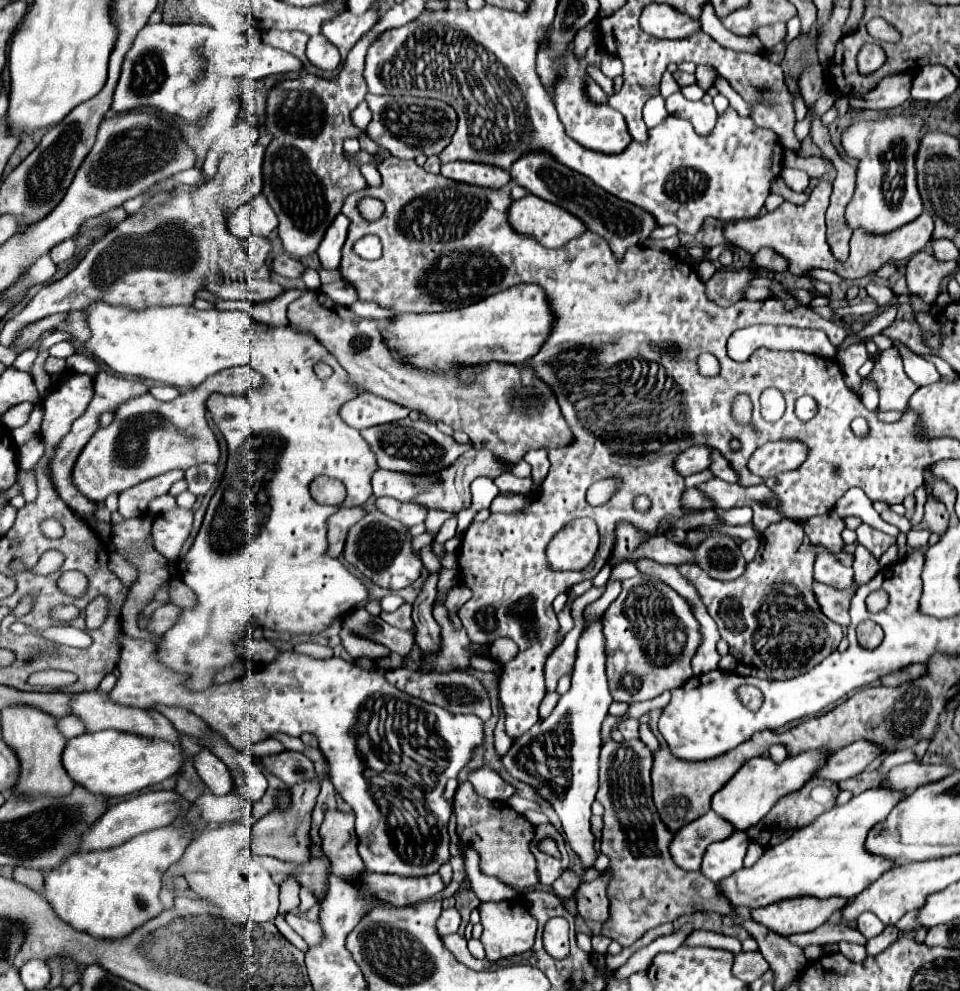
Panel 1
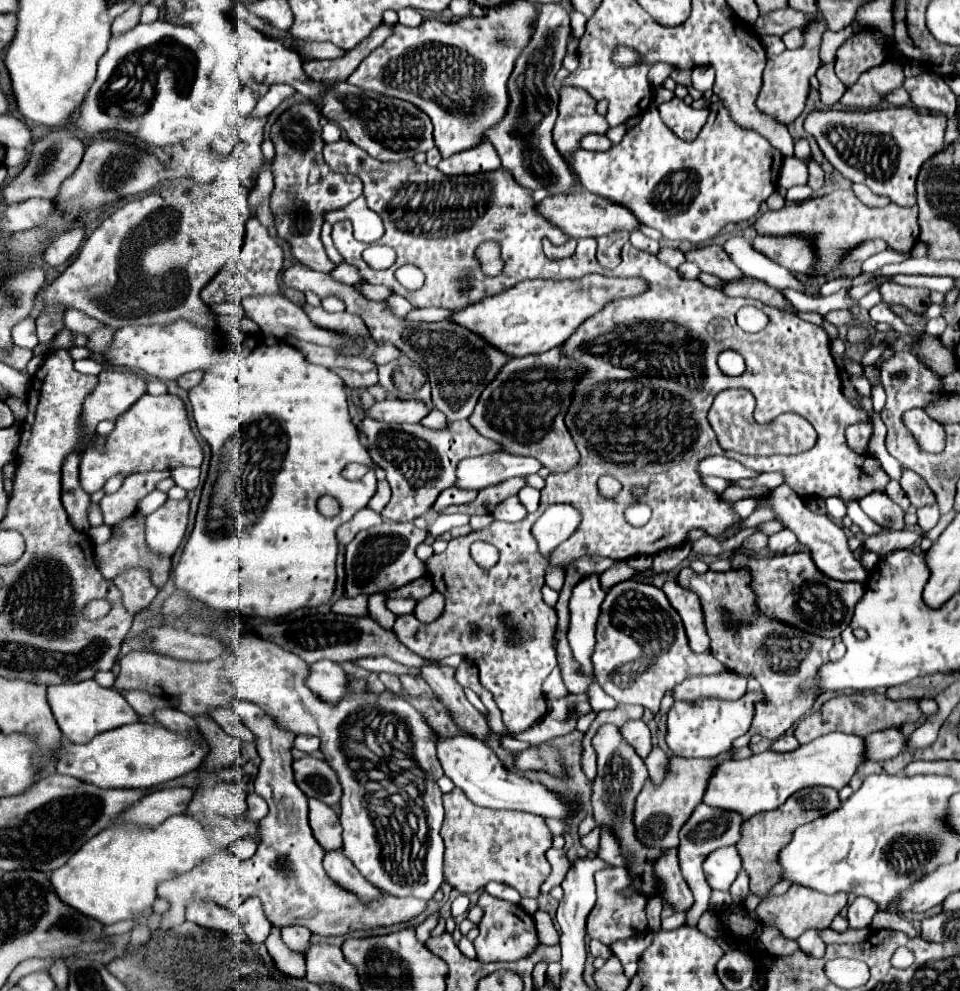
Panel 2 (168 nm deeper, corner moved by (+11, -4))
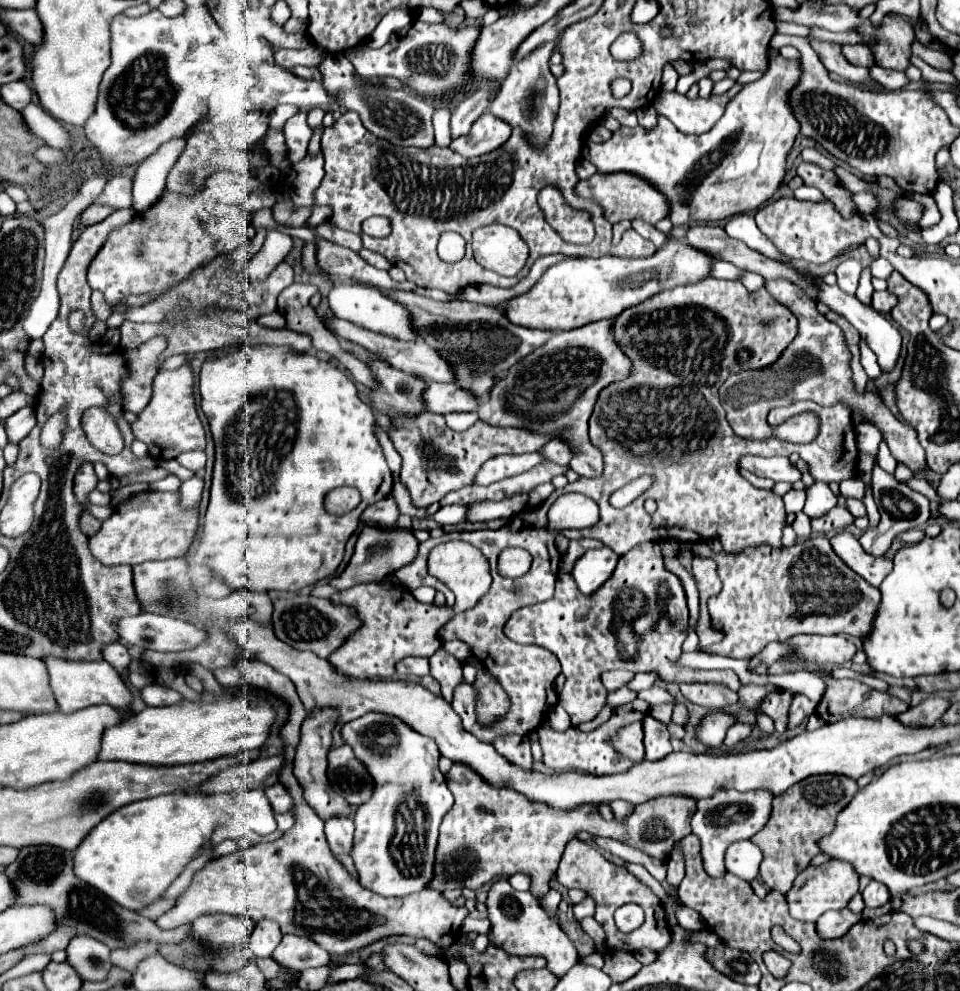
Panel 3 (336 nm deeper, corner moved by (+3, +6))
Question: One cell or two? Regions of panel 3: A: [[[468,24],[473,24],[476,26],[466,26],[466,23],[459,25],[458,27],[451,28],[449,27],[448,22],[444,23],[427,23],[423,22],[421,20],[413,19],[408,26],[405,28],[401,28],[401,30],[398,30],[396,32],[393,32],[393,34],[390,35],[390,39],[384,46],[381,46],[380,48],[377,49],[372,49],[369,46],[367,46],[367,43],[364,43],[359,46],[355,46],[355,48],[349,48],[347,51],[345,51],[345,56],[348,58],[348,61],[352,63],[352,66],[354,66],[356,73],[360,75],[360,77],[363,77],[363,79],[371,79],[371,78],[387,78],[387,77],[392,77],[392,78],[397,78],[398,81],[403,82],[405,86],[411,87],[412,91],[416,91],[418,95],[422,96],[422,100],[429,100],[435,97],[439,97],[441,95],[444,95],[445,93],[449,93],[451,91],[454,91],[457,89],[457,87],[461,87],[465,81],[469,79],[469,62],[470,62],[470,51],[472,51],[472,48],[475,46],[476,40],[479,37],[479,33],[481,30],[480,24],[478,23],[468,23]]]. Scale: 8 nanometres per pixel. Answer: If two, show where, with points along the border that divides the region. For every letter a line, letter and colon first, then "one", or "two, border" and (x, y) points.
A: one

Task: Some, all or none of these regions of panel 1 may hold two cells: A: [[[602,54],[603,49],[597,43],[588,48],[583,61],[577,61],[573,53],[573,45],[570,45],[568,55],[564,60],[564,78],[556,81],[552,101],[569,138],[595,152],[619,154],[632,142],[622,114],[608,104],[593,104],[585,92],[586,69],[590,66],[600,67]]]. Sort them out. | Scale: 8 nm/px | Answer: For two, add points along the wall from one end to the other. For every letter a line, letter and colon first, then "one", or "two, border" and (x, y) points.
A: one

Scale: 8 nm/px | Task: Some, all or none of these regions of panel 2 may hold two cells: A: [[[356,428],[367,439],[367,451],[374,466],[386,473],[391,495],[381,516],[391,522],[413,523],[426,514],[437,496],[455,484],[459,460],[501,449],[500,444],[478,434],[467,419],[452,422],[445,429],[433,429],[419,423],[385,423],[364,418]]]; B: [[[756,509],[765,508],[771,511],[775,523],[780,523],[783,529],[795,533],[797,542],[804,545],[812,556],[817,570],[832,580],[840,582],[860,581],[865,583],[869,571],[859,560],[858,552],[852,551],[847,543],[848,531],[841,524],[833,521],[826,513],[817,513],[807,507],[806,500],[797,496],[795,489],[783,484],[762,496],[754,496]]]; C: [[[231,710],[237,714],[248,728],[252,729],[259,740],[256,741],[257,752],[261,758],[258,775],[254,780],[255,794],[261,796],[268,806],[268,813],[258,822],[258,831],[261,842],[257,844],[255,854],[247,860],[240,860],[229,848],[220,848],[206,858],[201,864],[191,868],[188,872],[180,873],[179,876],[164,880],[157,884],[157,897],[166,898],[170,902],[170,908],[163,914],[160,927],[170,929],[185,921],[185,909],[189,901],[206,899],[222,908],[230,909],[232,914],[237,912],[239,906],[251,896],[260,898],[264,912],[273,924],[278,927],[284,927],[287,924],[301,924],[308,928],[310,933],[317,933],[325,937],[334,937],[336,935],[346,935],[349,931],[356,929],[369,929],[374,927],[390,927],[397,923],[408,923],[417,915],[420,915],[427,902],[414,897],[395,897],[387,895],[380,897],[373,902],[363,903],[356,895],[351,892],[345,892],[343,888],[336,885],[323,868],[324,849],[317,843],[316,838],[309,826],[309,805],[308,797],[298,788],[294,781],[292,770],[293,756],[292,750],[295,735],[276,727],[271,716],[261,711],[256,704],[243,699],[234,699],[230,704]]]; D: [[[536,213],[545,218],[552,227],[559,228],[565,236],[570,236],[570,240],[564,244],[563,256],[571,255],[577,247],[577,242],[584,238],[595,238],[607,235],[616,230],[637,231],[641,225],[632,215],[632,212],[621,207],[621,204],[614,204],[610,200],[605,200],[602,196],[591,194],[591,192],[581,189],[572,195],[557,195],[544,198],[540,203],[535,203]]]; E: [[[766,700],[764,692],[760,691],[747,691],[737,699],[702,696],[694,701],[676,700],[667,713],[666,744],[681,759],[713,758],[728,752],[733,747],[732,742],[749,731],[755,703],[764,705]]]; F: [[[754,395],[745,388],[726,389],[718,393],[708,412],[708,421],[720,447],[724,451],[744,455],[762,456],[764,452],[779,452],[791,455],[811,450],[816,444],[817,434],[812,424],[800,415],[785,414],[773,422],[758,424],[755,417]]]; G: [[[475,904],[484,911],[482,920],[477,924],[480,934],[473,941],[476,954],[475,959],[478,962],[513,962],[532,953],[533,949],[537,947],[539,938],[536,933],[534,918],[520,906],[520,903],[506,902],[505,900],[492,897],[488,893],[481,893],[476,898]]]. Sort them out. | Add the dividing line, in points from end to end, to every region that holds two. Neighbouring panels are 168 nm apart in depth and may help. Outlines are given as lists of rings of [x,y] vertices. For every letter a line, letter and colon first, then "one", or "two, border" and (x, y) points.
A: one
B: one
C: one
D: one
E: one
F: one
G: one

